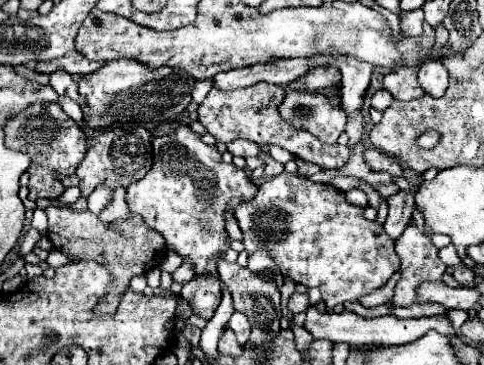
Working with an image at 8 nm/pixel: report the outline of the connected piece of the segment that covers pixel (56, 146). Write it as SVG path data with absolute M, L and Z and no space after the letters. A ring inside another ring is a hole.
M32 103L32 107L26 107L22 113L6 121L4 135L6 147L22 151L32 159L28 167L30 173L28 199L32 201L40 197L58 199L64 193L64 187L60 183L62 177L74 175L76 167L80 165L86 153L86 133L62 111L58 103ZM52 171L60 171L60 177L54 179Z

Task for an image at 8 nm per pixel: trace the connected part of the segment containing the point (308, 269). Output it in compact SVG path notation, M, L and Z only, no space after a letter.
M284 171L282 175L264 181L258 195L252 201L242 203L242 207L236 207L234 215L244 233L244 247L248 253L266 247L280 273L288 275L294 283L306 285L308 289L318 287L328 309L372 293L374 289L382 287L400 267L394 241L386 235L384 227L376 221L366 221L362 207L350 205L344 191L326 183L314 183L306 177L294 177Z

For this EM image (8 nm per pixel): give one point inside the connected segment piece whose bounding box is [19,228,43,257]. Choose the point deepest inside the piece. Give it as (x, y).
(32, 236)

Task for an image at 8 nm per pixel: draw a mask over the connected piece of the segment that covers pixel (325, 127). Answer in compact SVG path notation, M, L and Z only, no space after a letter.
M288 91L280 105L280 115L296 129L314 133L326 145L336 145L346 127L346 113L340 111L338 105L332 105L332 97L324 93Z

